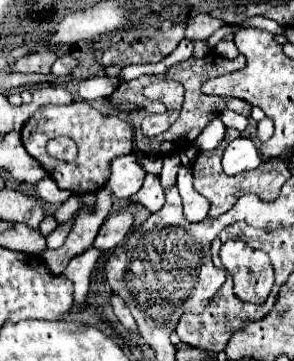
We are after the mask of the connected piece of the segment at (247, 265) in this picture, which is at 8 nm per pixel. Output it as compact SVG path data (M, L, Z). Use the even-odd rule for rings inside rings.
M229 240L221 246L221 262L233 278L235 296L243 302L263 304L274 283L269 256L249 248L243 240Z

